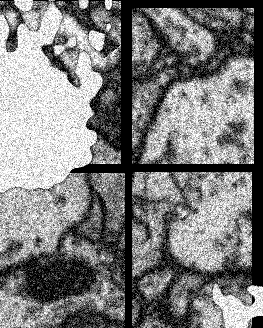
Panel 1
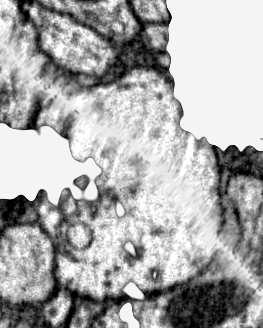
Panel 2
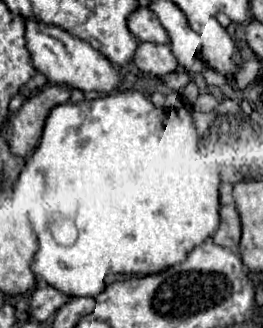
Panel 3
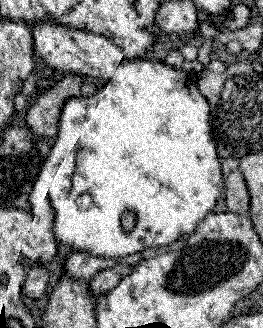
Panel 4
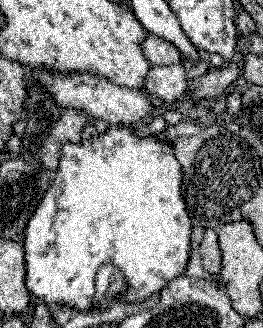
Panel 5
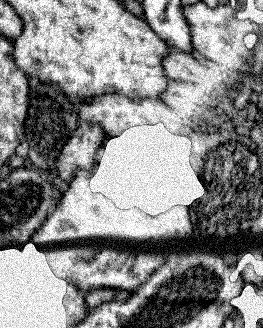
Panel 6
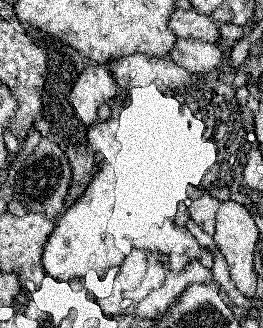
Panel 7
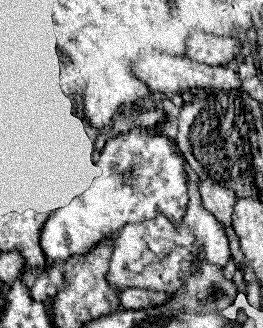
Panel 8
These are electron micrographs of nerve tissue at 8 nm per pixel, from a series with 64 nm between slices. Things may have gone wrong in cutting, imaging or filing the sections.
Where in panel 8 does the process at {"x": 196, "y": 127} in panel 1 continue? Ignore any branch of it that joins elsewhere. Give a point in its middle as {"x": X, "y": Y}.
{"x": 140, "y": 175}

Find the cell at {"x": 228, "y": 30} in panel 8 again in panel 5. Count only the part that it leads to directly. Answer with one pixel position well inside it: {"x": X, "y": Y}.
{"x": 159, "y": 52}

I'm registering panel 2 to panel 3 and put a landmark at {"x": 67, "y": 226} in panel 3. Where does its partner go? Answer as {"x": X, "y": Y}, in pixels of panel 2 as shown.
{"x": 82, "y": 230}

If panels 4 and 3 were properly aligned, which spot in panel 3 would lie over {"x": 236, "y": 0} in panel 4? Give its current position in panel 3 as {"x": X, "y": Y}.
{"x": 230, "y": 36}

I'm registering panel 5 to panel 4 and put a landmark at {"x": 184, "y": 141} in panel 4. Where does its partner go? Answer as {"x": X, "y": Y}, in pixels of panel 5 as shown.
{"x": 162, "y": 202}

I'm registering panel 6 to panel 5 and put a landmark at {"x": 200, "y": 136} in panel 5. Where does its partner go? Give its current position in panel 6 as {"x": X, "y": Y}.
{"x": 216, "y": 137}

